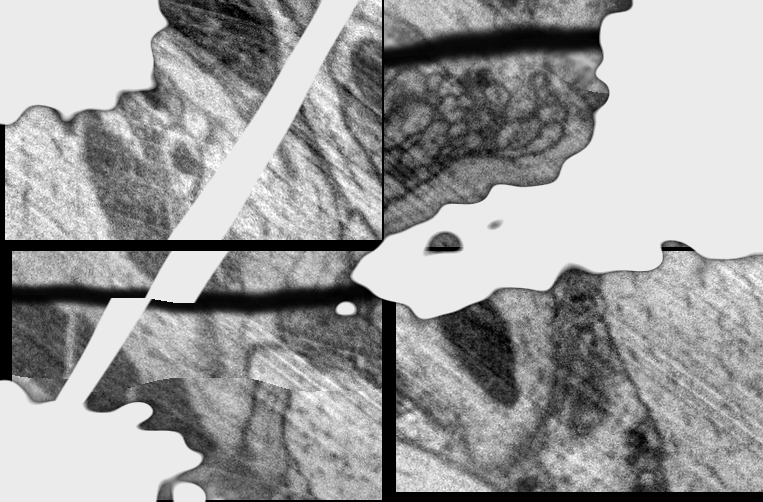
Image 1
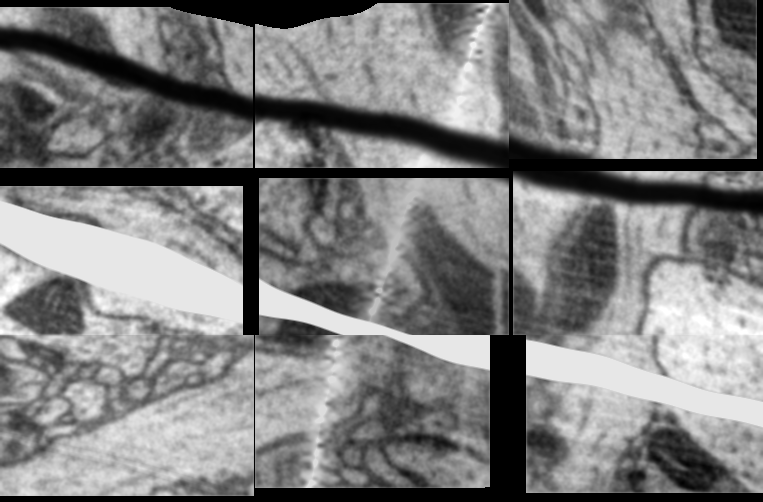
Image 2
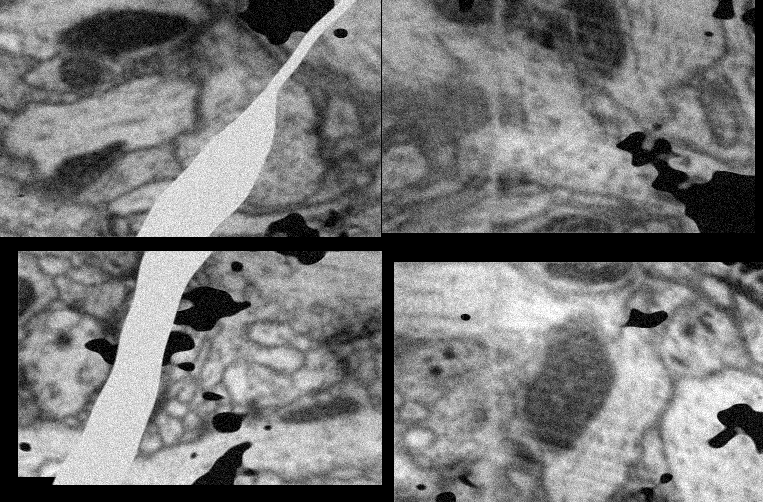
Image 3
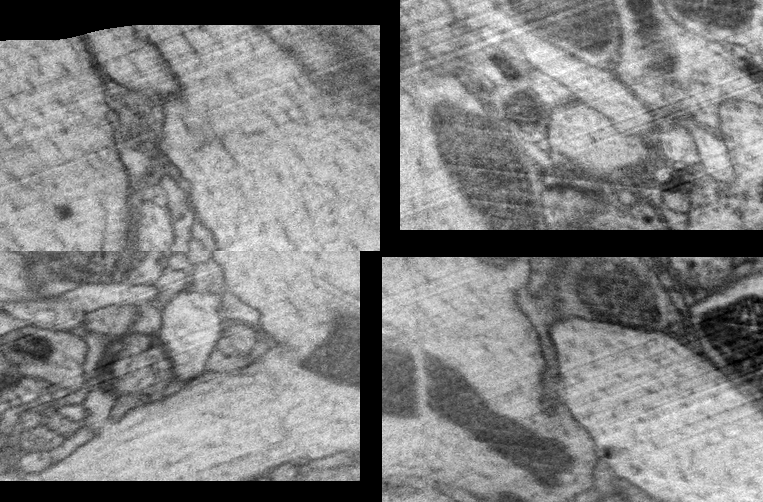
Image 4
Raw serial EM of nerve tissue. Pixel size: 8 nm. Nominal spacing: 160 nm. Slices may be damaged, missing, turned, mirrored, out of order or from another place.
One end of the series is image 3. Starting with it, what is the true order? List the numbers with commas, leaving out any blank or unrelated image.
3, 2, 1, 4

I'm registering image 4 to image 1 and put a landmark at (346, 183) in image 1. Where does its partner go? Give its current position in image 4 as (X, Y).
(648, 85)

